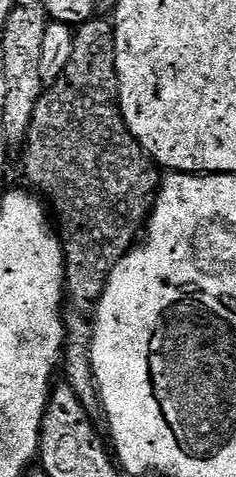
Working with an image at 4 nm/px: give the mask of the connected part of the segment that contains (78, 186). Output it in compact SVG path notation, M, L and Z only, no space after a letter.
M95 16L88 22L82 23L81 26L74 30L74 47L72 56L68 60L68 68L56 81L49 83L43 89L42 99L36 104L36 112L32 116L32 125L30 125L30 135L25 145L21 147L20 153L24 164L23 172L29 180L36 186L34 187L49 204L51 213L54 217L56 230L62 241L62 249L65 252L66 264L66 285L67 291L72 294L73 298L80 304L93 305L101 298L103 288L106 286L107 279L110 278L116 265L120 264L124 255L129 250L133 250L143 233L144 227L149 221L149 217L154 209L154 202L158 197L158 188L161 186L162 174L160 167L149 155L145 154L142 145L131 136L127 128L126 121L122 115L122 109L118 102L119 78L116 72L116 40L114 39L113 21L106 22L101 16Z

